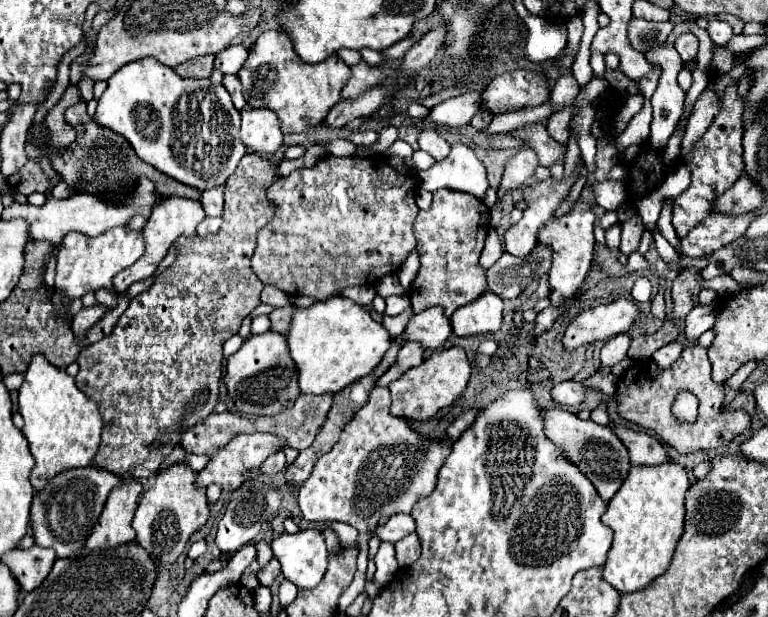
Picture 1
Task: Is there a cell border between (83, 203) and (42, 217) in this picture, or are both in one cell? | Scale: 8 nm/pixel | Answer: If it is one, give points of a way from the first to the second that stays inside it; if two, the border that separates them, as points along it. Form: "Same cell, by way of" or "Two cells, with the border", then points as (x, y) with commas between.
Same cell, by way of (62, 213)

